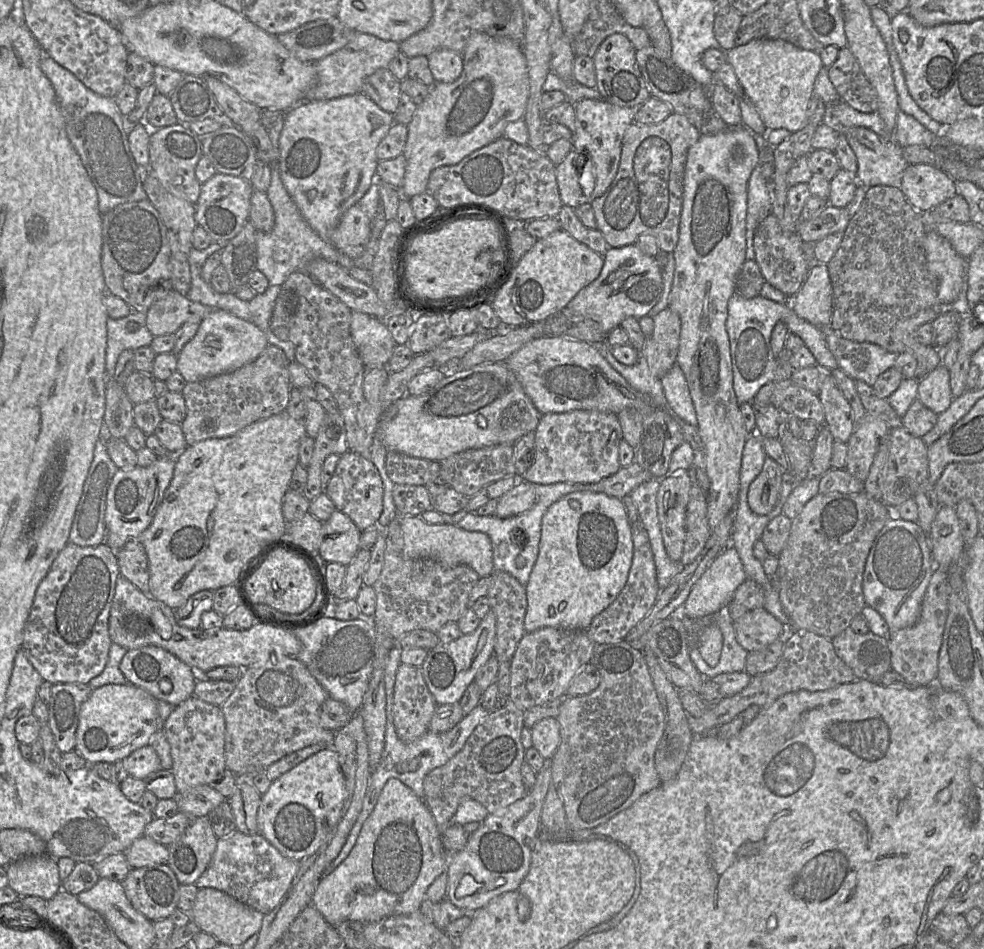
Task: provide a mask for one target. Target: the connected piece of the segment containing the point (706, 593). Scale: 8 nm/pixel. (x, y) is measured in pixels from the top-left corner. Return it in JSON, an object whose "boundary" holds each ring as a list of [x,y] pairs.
{"boundary":[[[733,546],[726,548],[710,567],[702,574],[692,588],[687,601],[681,608],[684,619],[703,618],[725,609],[731,602],[738,586],[747,579],[737,550]]]}

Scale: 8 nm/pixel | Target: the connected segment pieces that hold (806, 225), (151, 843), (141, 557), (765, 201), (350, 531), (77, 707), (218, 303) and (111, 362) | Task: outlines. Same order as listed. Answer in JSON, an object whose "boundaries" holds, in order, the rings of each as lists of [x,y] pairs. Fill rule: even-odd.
{"boundaries":[[[[828,205],[811,220],[796,220],[796,233],[803,242],[816,243],[830,234],[844,232],[851,217],[845,208]]],[[[144,835],[135,839],[123,853],[131,869],[167,864],[169,858],[167,846]]],[[[129,540],[122,549],[116,551],[116,557],[120,569],[120,576],[133,583],[142,593],[149,595],[149,565],[148,557],[139,540]]],[[[757,165],[748,181],[746,216],[746,260],[755,261],[754,235],[758,225],[772,214],[771,191],[762,176],[762,165]]],[[[335,510],[323,523],[320,556],[327,562],[348,566],[360,550],[360,531],[343,512]]],[[[82,683],[54,684],[51,687],[48,726],[62,754],[75,750],[81,706],[92,691],[89,684]]],[[[269,285],[265,292],[257,294],[251,300],[241,300],[234,292],[222,293],[233,296],[232,299],[201,299],[198,302],[210,309],[222,309],[256,325],[267,337],[270,345],[283,350],[289,361],[295,361],[295,345],[290,341],[279,339],[270,328],[270,319],[276,298],[281,290],[279,285]]],[[[132,309],[132,312],[123,318],[107,319],[107,347],[106,373],[113,377],[117,360],[124,350],[136,350],[143,346],[150,346],[154,336],[146,327],[148,309]],[[128,322],[136,322],[139,328],[135,332],[128,332]]]]}

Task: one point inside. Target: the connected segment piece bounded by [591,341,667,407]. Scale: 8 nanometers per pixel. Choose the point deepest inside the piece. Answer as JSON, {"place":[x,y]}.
{"place":[638,375]}

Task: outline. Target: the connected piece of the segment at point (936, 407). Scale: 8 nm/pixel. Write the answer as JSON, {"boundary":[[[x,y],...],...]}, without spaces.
{"boundary":[[[941,364],[919,379],[917,398],[937,415],[946,411],[954,398],[950,386],[950,370]]]}

